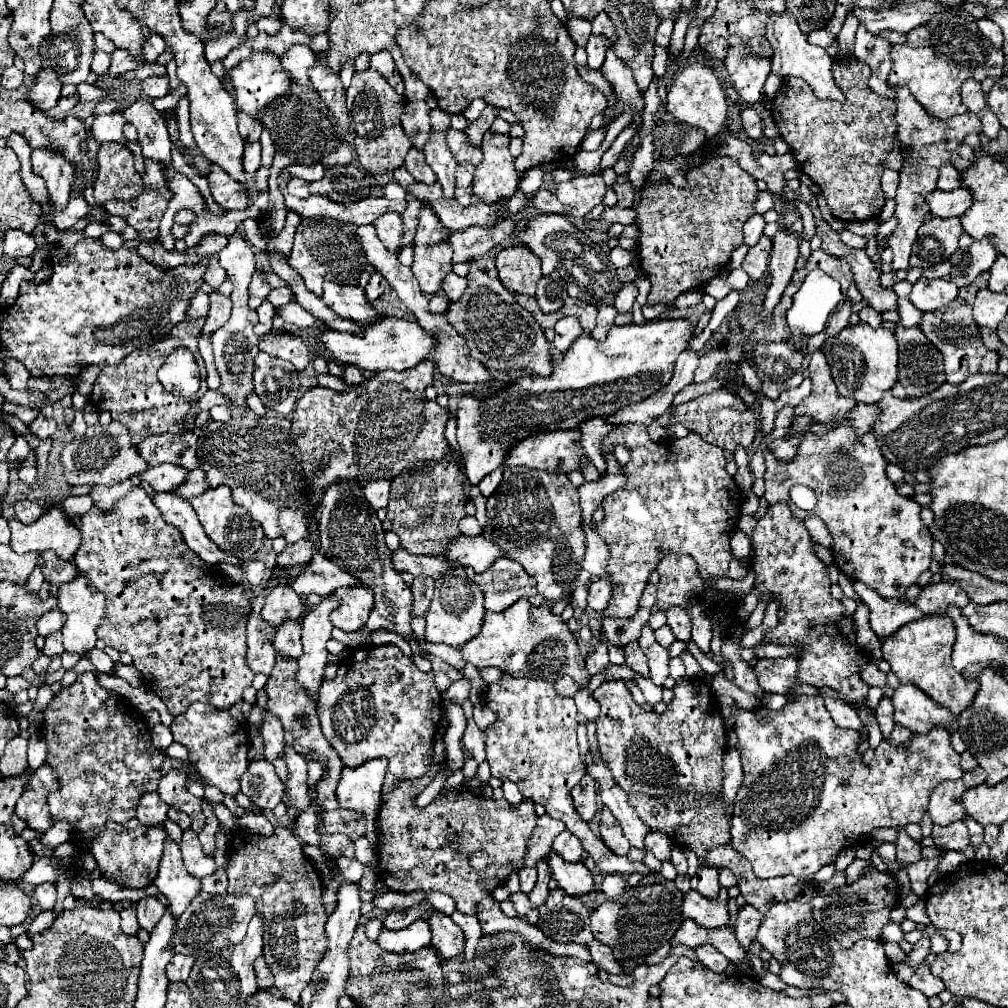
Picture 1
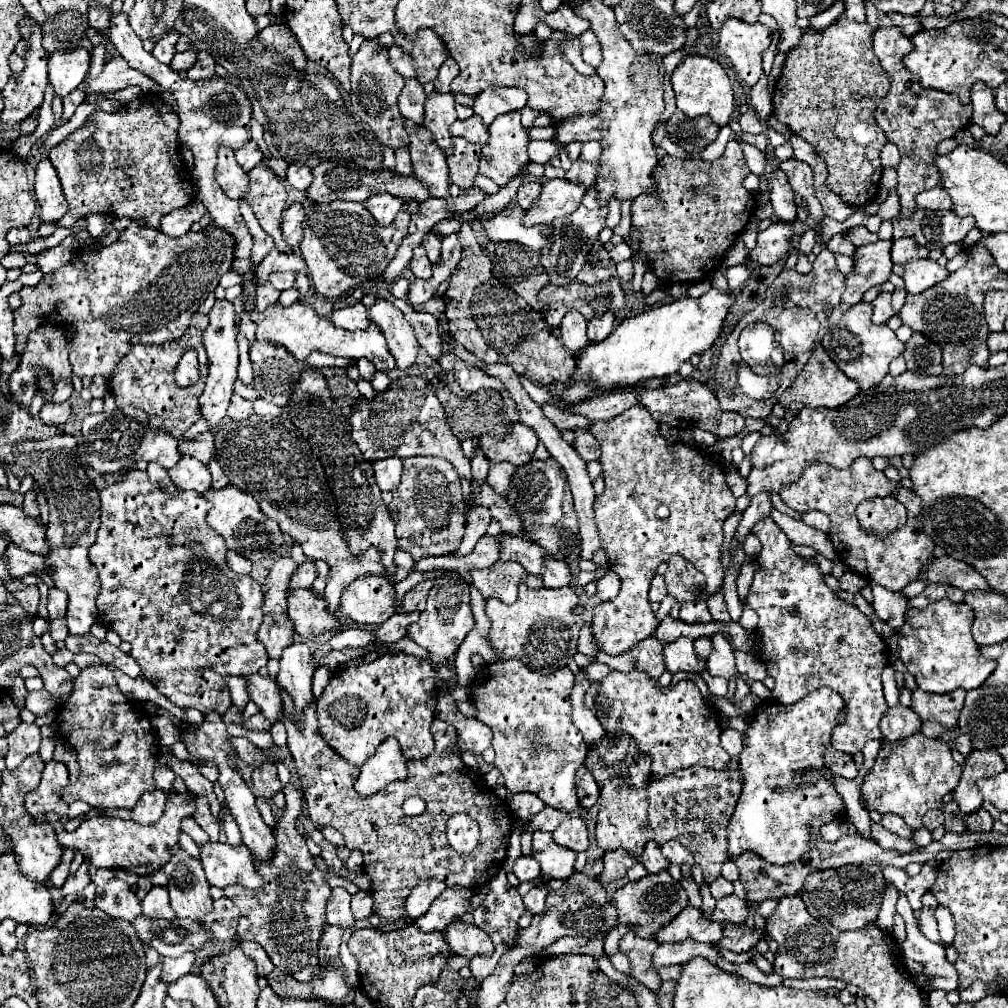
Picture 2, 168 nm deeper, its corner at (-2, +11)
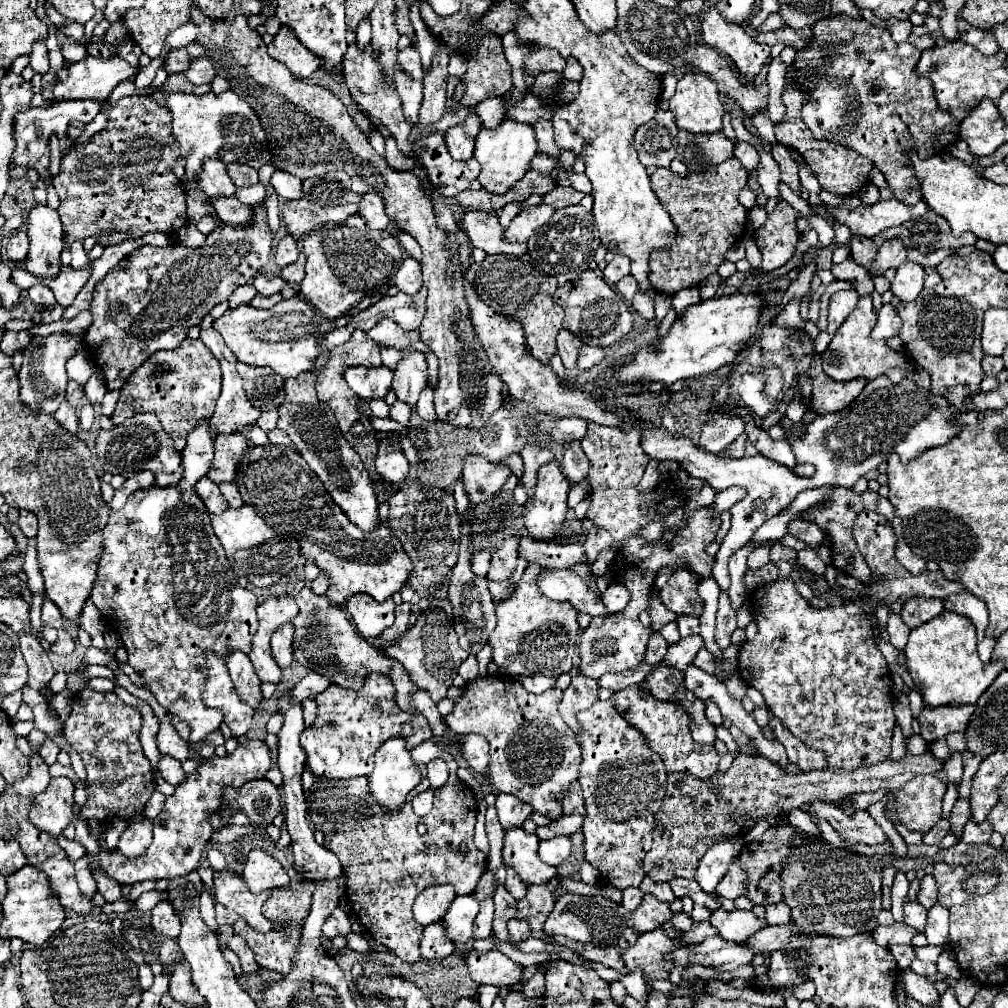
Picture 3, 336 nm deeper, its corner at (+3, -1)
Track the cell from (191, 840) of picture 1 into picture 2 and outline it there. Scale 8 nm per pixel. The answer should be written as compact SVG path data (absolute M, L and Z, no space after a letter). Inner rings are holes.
M207 842L201 848L201 864L211 886L227 888L239 884L243 888L259 890L263 886L261 876L251 864L251 852L241 846Z

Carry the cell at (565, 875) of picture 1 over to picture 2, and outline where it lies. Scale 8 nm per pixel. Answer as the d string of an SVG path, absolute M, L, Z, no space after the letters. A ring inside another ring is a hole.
M533 832L533 858L539 862L541 872L545 878L559 878L567 880L575 870L575 852L569 852L567 848L561 848L553 842L551 834L547 832Z

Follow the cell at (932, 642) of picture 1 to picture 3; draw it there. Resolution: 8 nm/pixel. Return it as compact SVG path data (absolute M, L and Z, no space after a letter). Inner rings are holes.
M944 610L934 620L912 628L904 648L906 668L914 686L922 694L926 706L942 704L976 704L980 694L1002 672L1002 662L984 664L976 654L976 628L974 624L954 612Z

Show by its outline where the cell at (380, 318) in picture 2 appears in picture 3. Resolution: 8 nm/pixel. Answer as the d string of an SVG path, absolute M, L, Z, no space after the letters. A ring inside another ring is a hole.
M404 348L402 360L396 364L392 380L392 388L398 400L414 406L418 402L418 394L426 386L428 386L428 370L424 354L414 348Z

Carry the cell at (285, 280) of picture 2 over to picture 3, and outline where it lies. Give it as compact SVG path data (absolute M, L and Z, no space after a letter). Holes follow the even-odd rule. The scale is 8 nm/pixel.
M262 272L258 274L254 280L252 280L254 288L260 292L260 294L276 294L276 292L282 292L284 286L288 286L278 274L272 274L272 272Z

